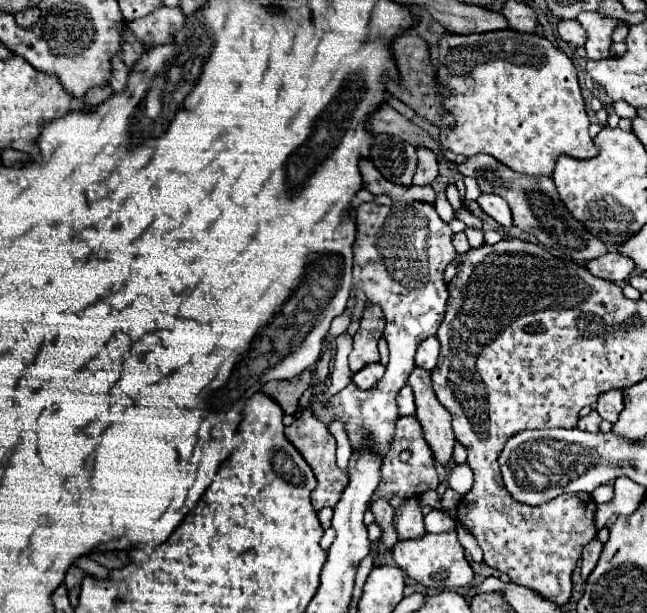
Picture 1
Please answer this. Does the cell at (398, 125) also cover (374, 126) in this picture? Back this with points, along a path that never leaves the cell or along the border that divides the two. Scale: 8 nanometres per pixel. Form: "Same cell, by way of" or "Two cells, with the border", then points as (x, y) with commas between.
Same cell, by way of (386, 128)

